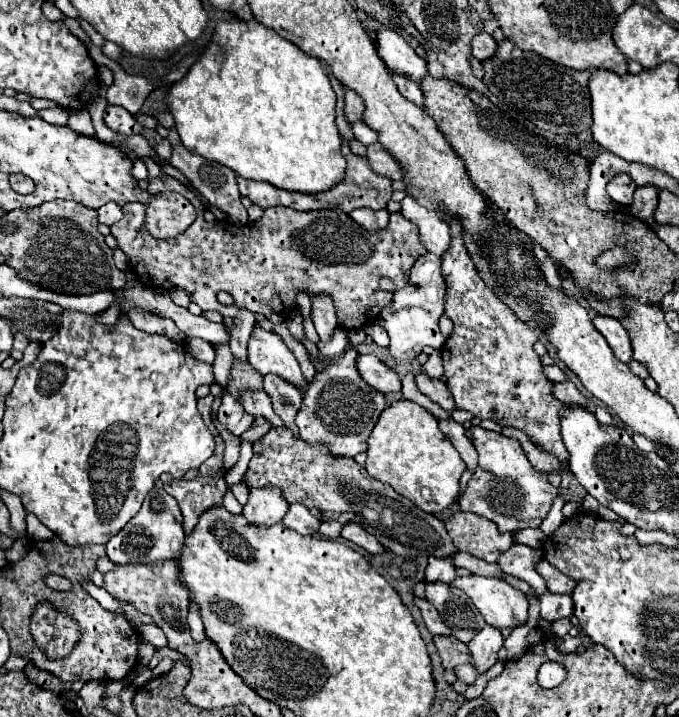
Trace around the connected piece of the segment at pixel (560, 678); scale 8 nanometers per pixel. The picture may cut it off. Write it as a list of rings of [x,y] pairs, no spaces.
[[[545,661],[545,663],[541,665],[541,669],[539,669],[537,679],[539,679],[539,685],[541,685],[541,687],[551,689],[551,687],[561,685],[561,683],[567,679],[567,669],[565,669],[565,665],[561,665],[561,663]]]

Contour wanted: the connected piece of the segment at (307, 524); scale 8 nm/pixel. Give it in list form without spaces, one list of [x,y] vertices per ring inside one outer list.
[[[299,503],[289,505],[289,511],[285,513],[285,517],[283,517],[281,523],[283,523],[287,529],[293,529],[293,531],[297,531],[297,533],[301,533],[301,535],[317,535],[319,525],[321,525],[321,521],[315,519],[315,517],[309,513],[309,509],[307,509],[305,505],[299,505]]]

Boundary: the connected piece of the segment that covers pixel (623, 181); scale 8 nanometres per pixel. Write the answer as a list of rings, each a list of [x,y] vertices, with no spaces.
[[[619,175],[619,177],[613,177],[607,185],[607,193],[609,197],[619,203],[619,205],[631,205],[633,203],[633,193],[635,193],[637,185],[633,183],[633,179],[629,175]]]

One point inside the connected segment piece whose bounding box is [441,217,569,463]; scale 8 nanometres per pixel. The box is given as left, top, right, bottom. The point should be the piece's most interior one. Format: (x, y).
(490, 367)

